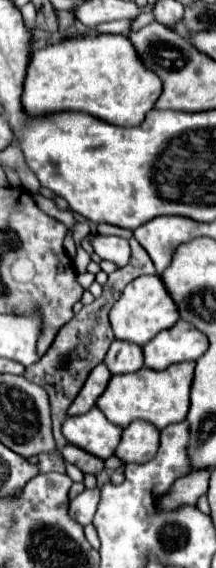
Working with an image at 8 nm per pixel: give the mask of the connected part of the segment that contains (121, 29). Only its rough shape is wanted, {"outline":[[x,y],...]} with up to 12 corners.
{"outline":[[135,19],[113,21],[99,25],[99,33],[127,35]]}

